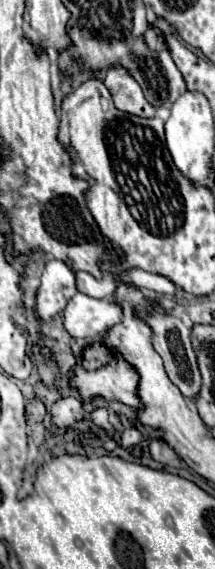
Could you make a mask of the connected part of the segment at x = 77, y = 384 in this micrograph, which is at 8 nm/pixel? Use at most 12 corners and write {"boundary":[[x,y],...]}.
{"boundary":[[118,354],[98,370],[72,368],[84,402],[116,400],[136,408],[136,372]]}

